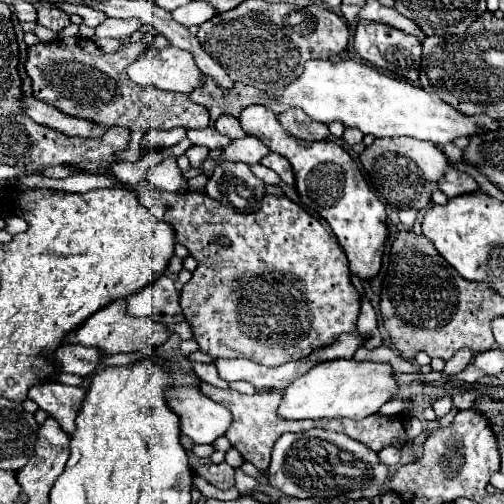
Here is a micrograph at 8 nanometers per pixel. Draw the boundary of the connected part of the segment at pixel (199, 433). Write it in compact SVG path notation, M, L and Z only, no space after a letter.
M175 386L169 390L167 400L169 408L181 418L181 432L195 444L213 444L233 422L225 406L203 396L197 388Z

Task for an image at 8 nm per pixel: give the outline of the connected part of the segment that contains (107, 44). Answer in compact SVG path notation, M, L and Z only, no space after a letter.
M103 38L103 40L97 42L97 44L99 44L99 48L101 48L103 52L113 54L113 52L117 52L119 48L123 48L123 46L129 44L129 42L121 42L121 40L113 40L113 38Z

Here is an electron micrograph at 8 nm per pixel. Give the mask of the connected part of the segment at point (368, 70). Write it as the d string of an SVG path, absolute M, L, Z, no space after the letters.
M307 60L303 74L285 86L275 100L289 108L303 108L303 112L315 122L331 124L337 120L343 122L345 128L359 128L363 134L373 134L375 138L411 136L417 140L429 140L437 146L453 142L459 136L475 134L479 132L479 126L485 130L497 128L497 122L489 116L457 114L457 110L441 102L435 94L409 82L389 78L373 66L355 60Z

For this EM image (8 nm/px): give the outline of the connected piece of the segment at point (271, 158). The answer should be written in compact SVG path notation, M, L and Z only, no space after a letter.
M275 152L267 154L267 156L261 160L261 164L267 166L267 168L271 168L271 170L275 170L285 184L291 184L291 186L293 186L295 176L293 176L291 164L289 164L289 160L285 160L281 154L275 154Z

